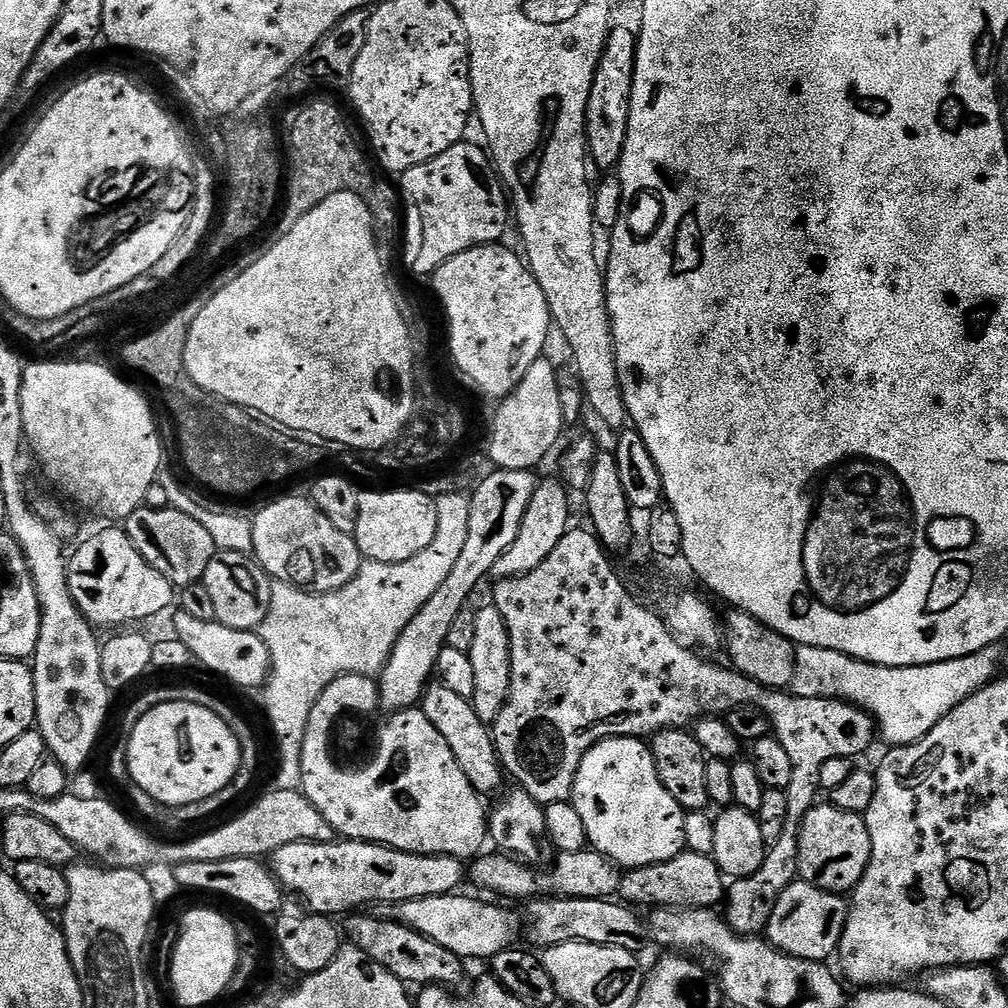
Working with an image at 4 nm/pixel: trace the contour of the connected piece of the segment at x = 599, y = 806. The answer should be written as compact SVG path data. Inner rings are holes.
M610 736L606 740L599 740L582 758L570 802L578 814L582 814L582 826L586 826L589 845L621 869L631 870L658 862L670 862L679 852L685 851L686 813L678 806L678 802L674 802L674 798L670 798L670 790L662 786L652 749L643 739L635 736Z

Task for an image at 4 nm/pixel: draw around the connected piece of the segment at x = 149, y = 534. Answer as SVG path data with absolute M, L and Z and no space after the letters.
M171 506L135 508L126 517L126 531L138 554L142 554L142 558L146 558L146 562L154 566L154 570L158 570L158 574L162 574L162 578L166 578L176 590L201 583L206 574L206 566L210 566L218 551L214 538L210 538L202 522L194 522L194 518Z

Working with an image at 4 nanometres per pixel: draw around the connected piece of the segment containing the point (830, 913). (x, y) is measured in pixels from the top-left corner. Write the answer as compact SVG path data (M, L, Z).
M797 878L789 888L782 890L774 906L774 914L770 914L766 939L779 952L785 952L788 956L803 960L827 961L827 956L837 955L840 939L848 921L849 907L849 901L843 895L827 892Z

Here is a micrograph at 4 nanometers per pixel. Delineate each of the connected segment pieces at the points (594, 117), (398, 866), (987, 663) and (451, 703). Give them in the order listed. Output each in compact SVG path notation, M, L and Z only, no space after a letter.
M620 26L613 27L608 46L604 49L604 58L596 72L586 114L588 154L595 167L597 164L600 168L615 169L624 153L630 126L637 43L638 36L635 31L627 32Z
M345 839L330 844L294 842L290 846L282 846L270 857L270 871L281 888L289 893L297 892L312 907L309 909L315 915L329 918L340 918L340 915L343 917L345 914L367 909L364 908L367 904L373 906L405 904L414 898L450 896L459 889L456 887L466 880L465 865L452 856L419 856L400 852L396 848L387 848L384 844L368 844L365 840Z
M801 644L796 650L796 670L790 688L802 698L844 700L856 705L872 717L879 739L881 736L888 746L919 744L950 710L997 679L1001 671L1000 650L993 646L946 662L891 668L847 656L838 650Z
M436 682L422 697L422 711L426 718L430 718L434 730L438 730L442 738L446 738L446 746L450 746L458 766L462 766L462 774L470 778L470 786L474 786L481 797L489 798L488 796L494 795L503 786L504 780L506 781L506 773L500 763L500 755L496 753L496 741L489 725L478 718L472 701L462 698L462 694L454 694L450 686Z

